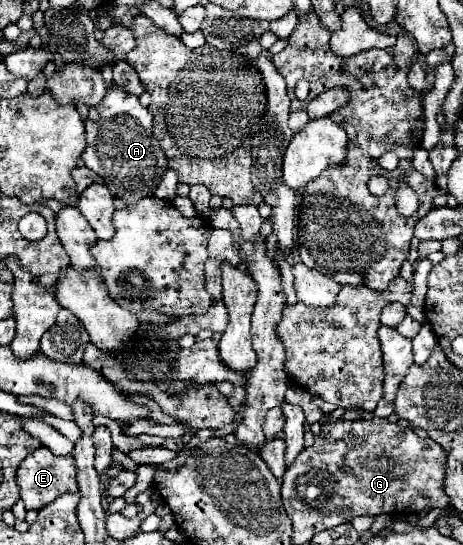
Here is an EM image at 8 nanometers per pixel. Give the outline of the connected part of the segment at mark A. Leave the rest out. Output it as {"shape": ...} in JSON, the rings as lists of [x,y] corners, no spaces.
{"shape":[[[114,86],[98,106],[90,108],[82,160],[90,170],[102,176],[108,190],[126,204],[136,204],[138,200],[152,196],[162,174],[168,170],[166,156],[152,134],[152,114],[138,102],[138,96]]]}

